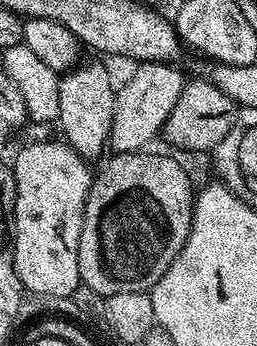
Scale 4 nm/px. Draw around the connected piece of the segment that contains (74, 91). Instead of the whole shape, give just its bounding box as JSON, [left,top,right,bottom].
[57,62,115,160]

